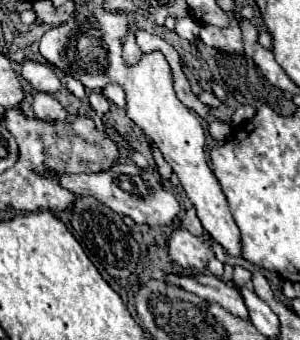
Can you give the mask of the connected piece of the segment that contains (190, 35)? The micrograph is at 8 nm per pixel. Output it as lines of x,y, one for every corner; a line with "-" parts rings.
185,17
185,19
177,19
175,21
175,33
185,37
187,41
195,41
195,37
199,35
199,21
193,17

